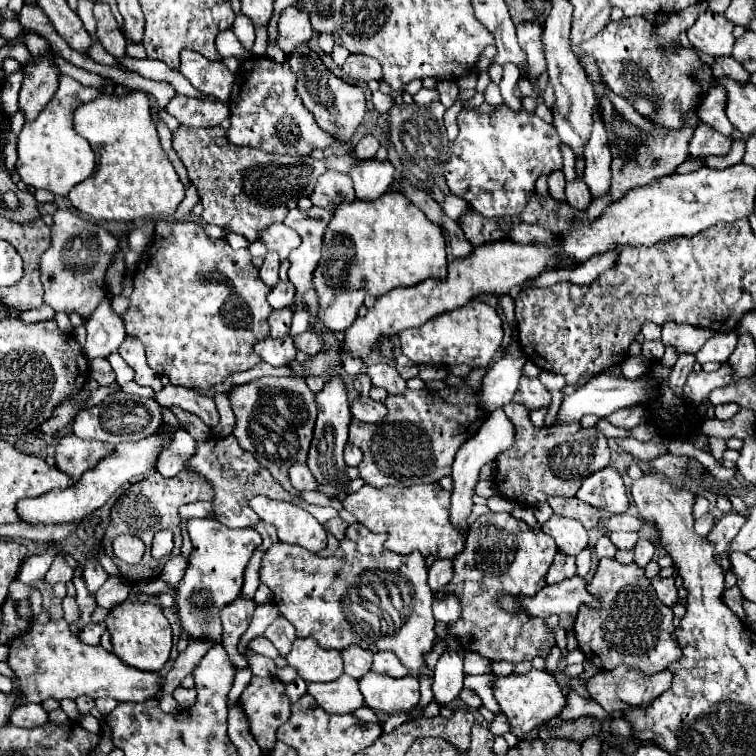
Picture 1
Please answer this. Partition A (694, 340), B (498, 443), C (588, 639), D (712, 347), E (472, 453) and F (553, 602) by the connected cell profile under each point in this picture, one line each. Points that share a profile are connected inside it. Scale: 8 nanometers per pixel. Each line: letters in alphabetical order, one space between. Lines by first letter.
A
B E
C
D
F

